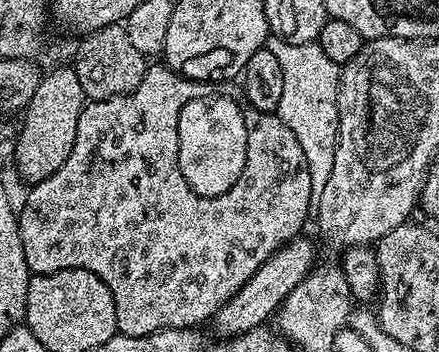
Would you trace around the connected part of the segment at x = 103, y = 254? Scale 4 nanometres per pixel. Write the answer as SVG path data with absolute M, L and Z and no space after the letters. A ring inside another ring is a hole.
M154 62L147 67L140 86L136 86L134 92L123 96L114 96L111 100L95 100L87 103L80 114L80 122L76 126L76 142L72 142L72 154L68 154L68 162L56 170L48 178L44 178L38 184L29 189L22 208L17 213L18 229L20 230L20 242L24 246L24 258L31 273L43 276L69 268L88 270L112 290L112 298L116 302L116 326L118 332L124 336L147 336L160 330L169 328L197 329L202 324L213 318L221 308L231 300L237 292L280 250L285 244L299 235L298 231L306 224L306 215L311 215L312 201L316 193L312 190L312 178L308 174L308 162L304 162L304 150L300 150L300 142L296 142L296 134L288 130L288 126L280 117L272 112L246 112L246 129L248 130L248 150L244 158L244 170L240 178L224 194L219 196L198 196L188 186L184 174L178 165L178 119L180 110L192 98L211 95L212 88L209 83L189 80L186 76L180 76L165 63Z

